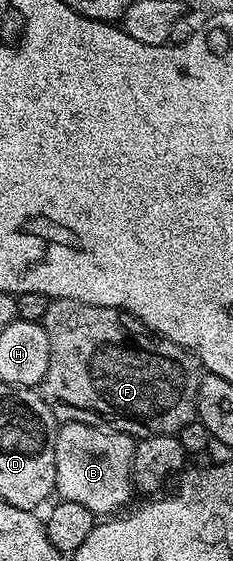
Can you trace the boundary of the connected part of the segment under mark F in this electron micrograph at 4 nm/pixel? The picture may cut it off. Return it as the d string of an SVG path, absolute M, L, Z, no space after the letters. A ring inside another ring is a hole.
M53 299L49 309L45 309L42 324L45 333L49 333L49 369L41 384L41 394L56 420L124 431L139 439L150 435L178 436L185 425L196 422L197 389L204 372L192 351L148 331L142 321L117 307Z

